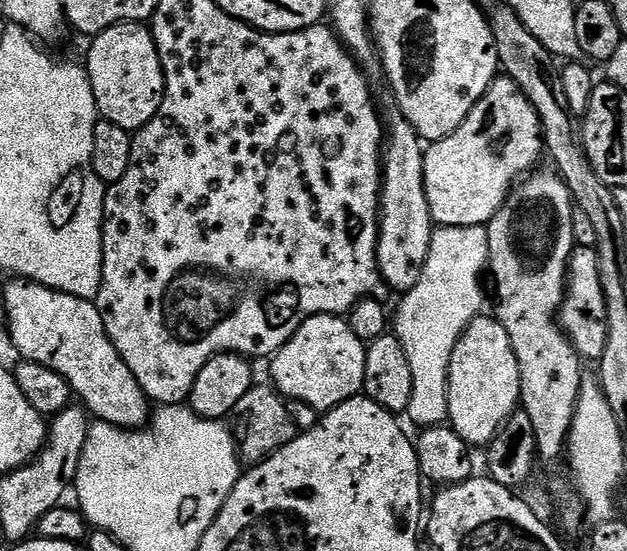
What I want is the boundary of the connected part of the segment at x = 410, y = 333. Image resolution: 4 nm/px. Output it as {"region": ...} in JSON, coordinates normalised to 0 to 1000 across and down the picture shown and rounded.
{"region":[[[705,410],[691,416],[689,434],[686,436],[686,457],[679,479],[673,486],[673,501],[667,508],[667,515],[649,534],[636,543],[638,557],[633,559],[632,570],[628,563],[628,604],[632,615],[641,624],[641,632],[648,632],[648,653],[654,653],[654,682],[660,682],[660,711],[654,719],[654,733],[648,746],[649,757],[657,757],[657,766],[663,777],[679,773],[699,773],[715,766],[715,670],[718,668],[718,646],[724,639],[724,624],[737,610],[737,603],[745,592],[767,575],[769,563],[766,554],[772,548],[772,526],[766,521],[766,503],[774,503],[775,485],[778,481],[778,419],[769,410]]]}

